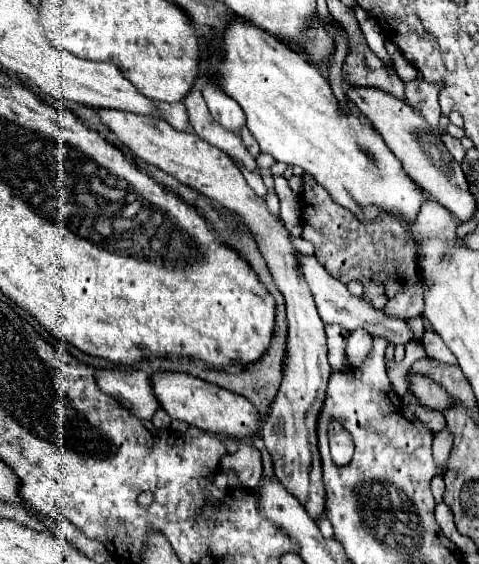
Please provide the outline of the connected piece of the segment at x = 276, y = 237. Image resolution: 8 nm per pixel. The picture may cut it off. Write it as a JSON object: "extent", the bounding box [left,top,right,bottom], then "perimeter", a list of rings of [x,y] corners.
{"extent":[97,111,331,519],"perimeter":[[[97,111],[97,113],[101,123],[109,127],[115,133],[115,137],[125,147],[129,147],[129,151],[135,157],[163,169],[181,183],[197,189],[201,195],[213,199],[215,203],[221,203],[221,207],[229,207],[231,211],[237,211],[241,219],[245,219],[245,223],[249,223],[249,227],[257,231],[257,245],[269,265],[277,289],[285,297],[285,309],[287,309],[287,349],[285,349],[283,381],[261,435],[273,459],[275,477],[281,483],[285,483],[285,489],[293,491],[293,495],[297,495],[297,499],[305,505],[309,515],[317,519],[323,513],[325,493],[321,483],[321,459],[317,451],[315,429],[317,429],[317,415],[325,399],[331,367],[327,363],[325,325],[317,315],[313,297],[309,295],[309,287],[305,287],[305,279],[297,275],[297,257],[289,241],[289,231],[283,227],[279,217],[267,211],[265,201],[253,193],[253,189],[247,185],[237,165],[231,161],[231,157],[225,151],[205,143],[195,133],[175,131],[167,121],[161,119],[145,119],[145,115],[129,115],[127,111]]]}

